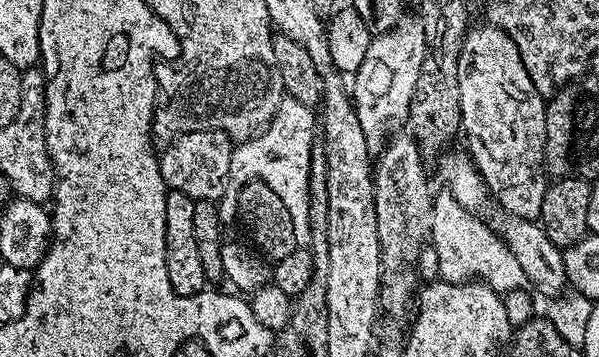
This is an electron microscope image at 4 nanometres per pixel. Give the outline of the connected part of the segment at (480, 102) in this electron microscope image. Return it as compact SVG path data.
M472 26L463 38L463 48L459 58L459 84L461 85L462 130L467 131L467 147L471 150L470 162L487 185L490 198L497 199L508 211L508 216L535 221L539 219L541 205L549 186L549 176L545 170L543 146L545 145L545 117L547 105L543 96L533 85L517 45L499 27Z

